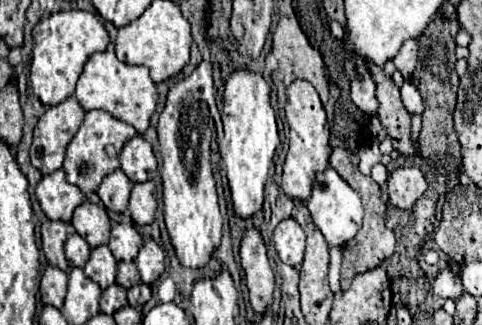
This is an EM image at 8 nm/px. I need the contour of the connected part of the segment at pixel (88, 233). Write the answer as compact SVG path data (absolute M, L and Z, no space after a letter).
M85 201L81 207L77 207L71 225L93 249L99 245L107 245L109 241L109 231L111 231L109 215L103 207L95 203Z

